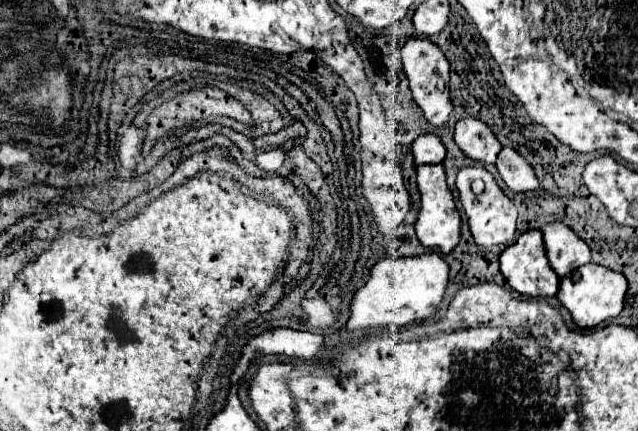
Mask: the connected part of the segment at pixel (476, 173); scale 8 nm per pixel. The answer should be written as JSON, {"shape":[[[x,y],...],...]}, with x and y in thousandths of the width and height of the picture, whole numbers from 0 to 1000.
{"shape":[[[732,385],[723,390],[716,404],[716,441],[723,478],[732,497],[735,534],[748,571],[776,571],[776,566],[798,566],[807,548],[810,529],[810,483],[807,473],[788,450],[779,432],[770,399],[754,385]]]}

